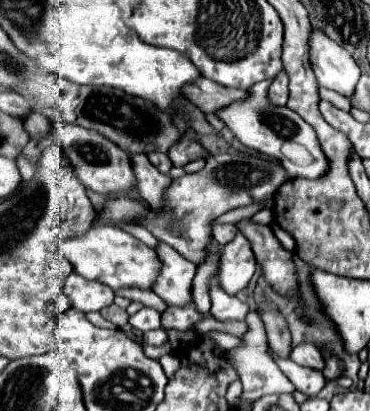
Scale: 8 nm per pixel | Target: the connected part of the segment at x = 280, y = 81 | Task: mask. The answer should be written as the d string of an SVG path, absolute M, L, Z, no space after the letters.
M283 70L273 78L273 82L269 86L269 100L273 104L277 104L277 106L285 106L287 104L287 96L289 96L287 82L289 80L287 80L287 74Z

